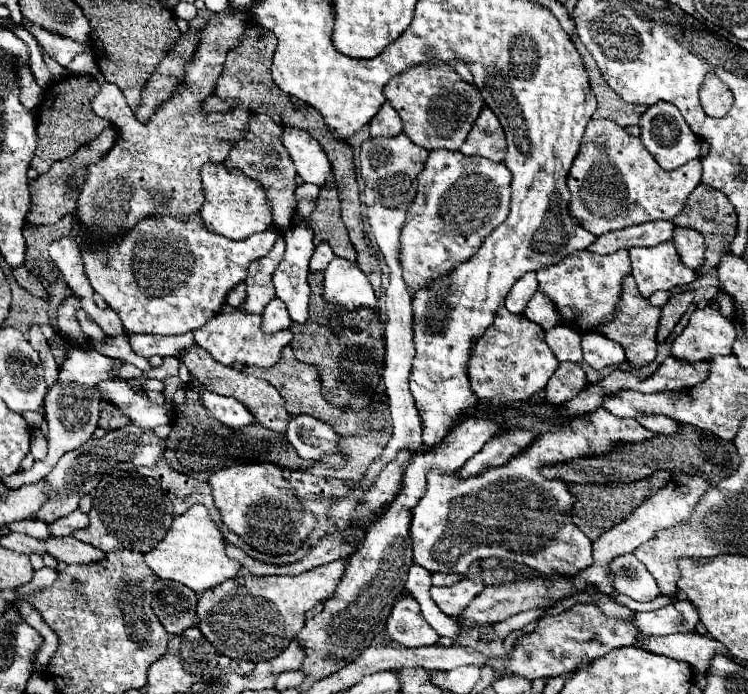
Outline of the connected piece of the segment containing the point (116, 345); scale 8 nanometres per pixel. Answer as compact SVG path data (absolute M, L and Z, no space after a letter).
M108 335L104 341L90 341L90 345L92 345L98 353L102 353L102 355L106 355L106 357L114 357L114 359L126 359L128 363L136 365L136 367L142 369L142 371L152 369L150 363L148 363L144 357L134 355L134 351L130 351L128 337L126 337L126 335L114 335L114 337Z

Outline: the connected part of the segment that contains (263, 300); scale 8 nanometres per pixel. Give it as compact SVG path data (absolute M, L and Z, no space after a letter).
M276 229L276 231L278 231L278 241L274 243L274 249L266 257L250 263L250 267L248 267L248 277L244 279L246 301L240 307L226 305L218 313L242 311L242 313L254 315L254 313L262 313L264 307L270 303L270 299L274 299L276 291L272 287L272 273L276 271L276 267L284 255L284 237L282 237L280 229Z

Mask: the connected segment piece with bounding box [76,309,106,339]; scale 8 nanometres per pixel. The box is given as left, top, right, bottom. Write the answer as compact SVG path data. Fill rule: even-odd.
M78 309L76 311L76 317L78 317L78 323L80 323L80 327L84 329L84 333L90 337L90 339L104 339L106 335L102 333L102 329L90 319L90 315L86 315L82 309Z

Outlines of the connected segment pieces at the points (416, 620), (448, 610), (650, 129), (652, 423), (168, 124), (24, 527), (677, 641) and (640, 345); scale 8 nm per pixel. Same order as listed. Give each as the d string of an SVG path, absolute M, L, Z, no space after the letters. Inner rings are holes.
M400 595L386 623L386 633L394 643L404 647L436 645L440 635L426 623L420 605L410 595Z
M478 561L474 563L474 567L470 567L462 581L456 581L448 587L432 587L430 593L442 613L446 613L448 617L460 617L462 611L470 605L470 601L482 593L482 589L482 561Z
M656 103L656 105L648 107L640 119L640 129L642 129L640 139L642 139L644 147L652 153L652 157L658 161L658 165L662 169L668 169L668 171L678 169L678 167L686 165L690 159L700 157L700 143L702 141L690 131L690 127L686 127L684 117L670 103Z
M642 415L638 417L638 423L656 435L670 435L680 429L680 423L666 415Z
M226 9L214 13L200 31L200 45L186 65L184 83L164 101L148 123L138 123L134 113L122 99L122 91L116 85L102 85L92 99L92 109L100 117L118 127L118 141L98 163L88 167L82 193L78 197L78 219L94 233L94 237L110 239L124 229L130 229L138 219L170 213L186 217L200 211L204 203L204 191L200 181L200 167L204 163L222 163L228 151L238 143L248 127L250 113L246 107L234 107L226 113L206 113L204 99L214 93L216 81L222 73L226 53L238 47L246 33L244 11Z
M28 519L28 521L20 521L20 523L10 523L8 529L16 531L16 533L26 533L26 535L36 537L36 539L48 539L48 525L42 523L42 521L36 521L36 519Z
M672 633L666 637L654 637L654 639L650 637L642 641L642 647L652 653L662 653L666 657L686 661L690 667L694 667L696 673L702 673L702 675L708 673L710 661L714 655L732 657L722 643L718 643L708 635L698 635L698 633L688 633L688 635Z
M626 275L626 279L622 281L622 295L618 301L618 311L614 313L614 319L610 323L602 323L602 327L598 327L596 331L606 335L608 339L616 341L618 345L622 345L622 349L626 351L626 361L640 369L648 363L654 361L656 357L656 329L658 329L658 321L660 321L660 309L652 307L648 299L644 299L634 283L632 275Z

